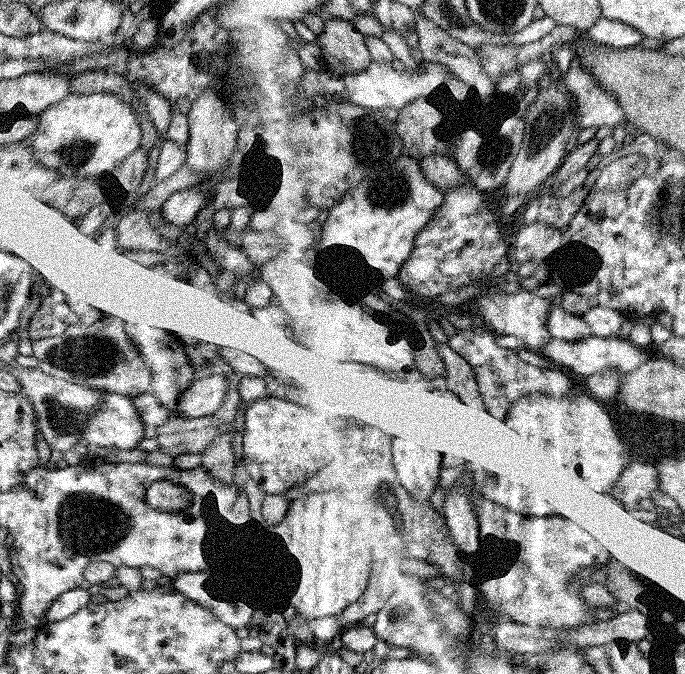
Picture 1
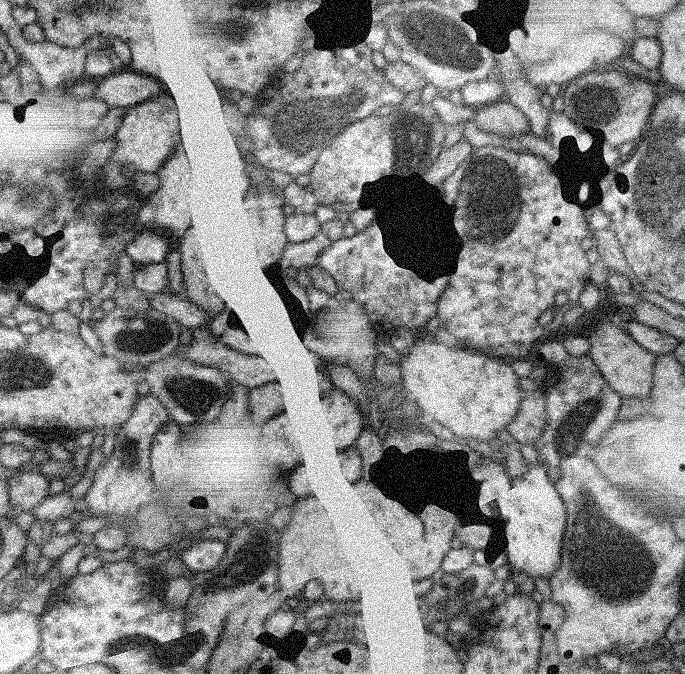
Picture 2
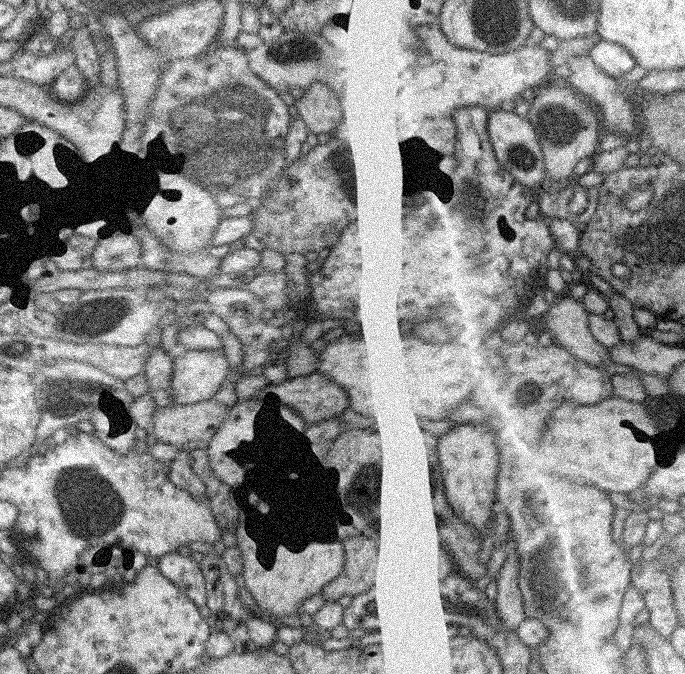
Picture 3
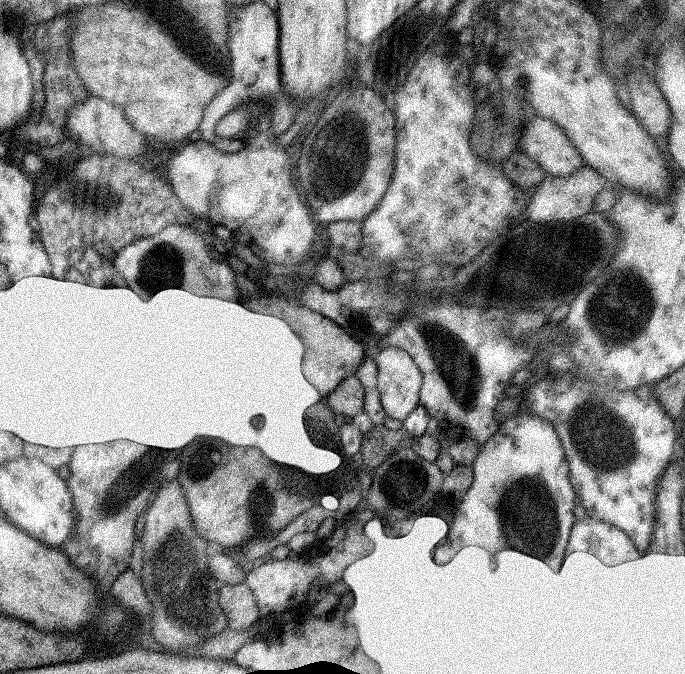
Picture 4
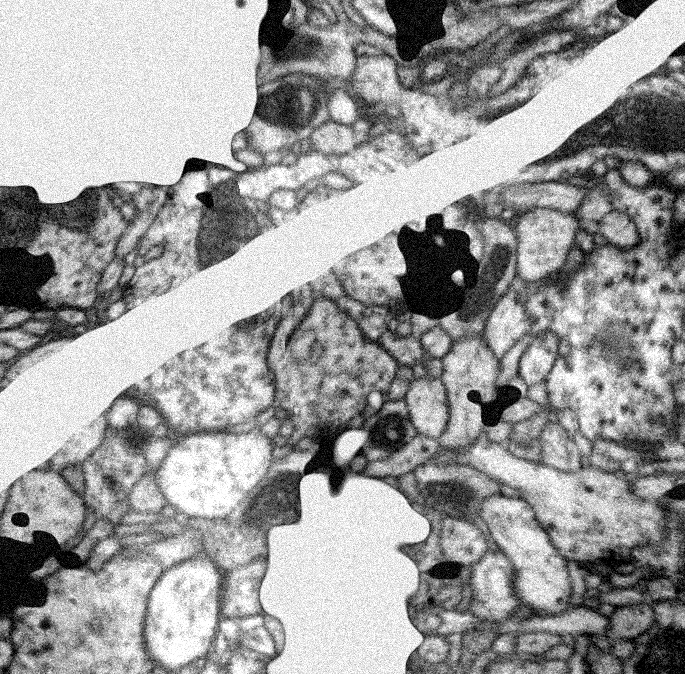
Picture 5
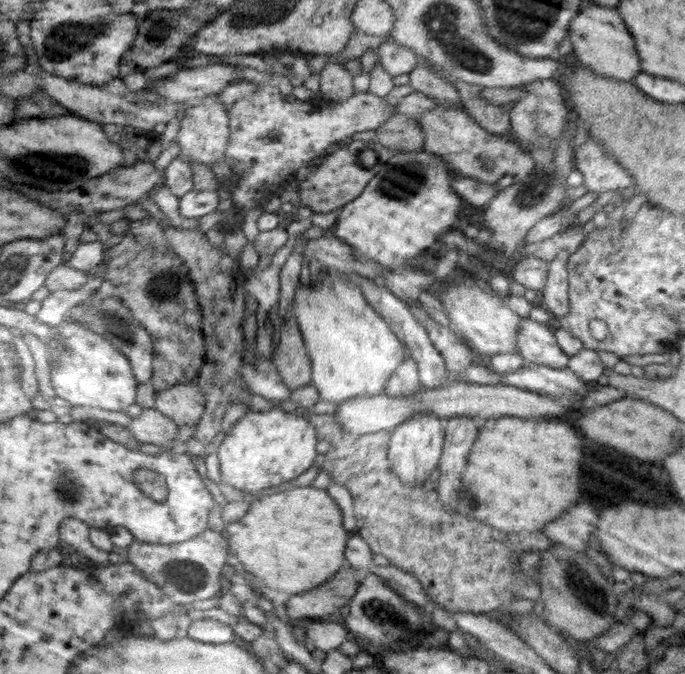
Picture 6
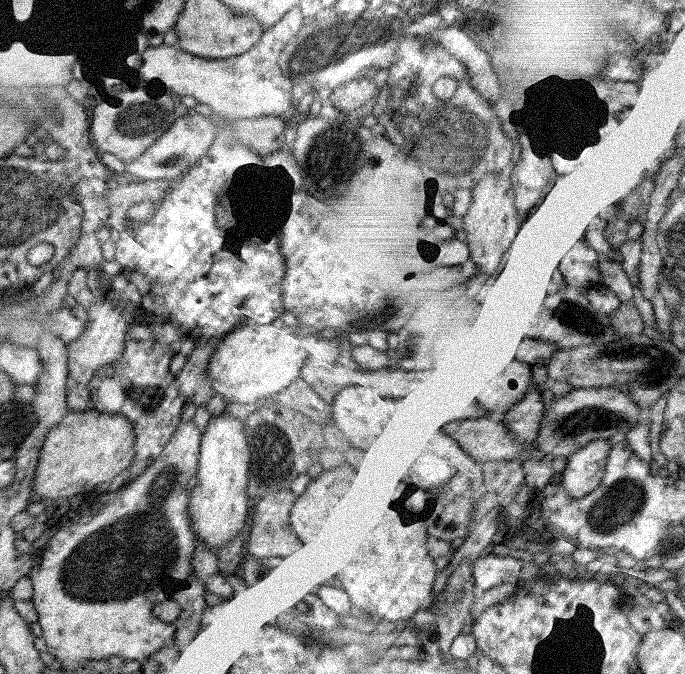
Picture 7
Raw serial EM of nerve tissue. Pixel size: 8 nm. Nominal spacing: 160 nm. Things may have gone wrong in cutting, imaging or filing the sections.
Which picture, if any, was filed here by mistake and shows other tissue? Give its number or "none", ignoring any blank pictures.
4

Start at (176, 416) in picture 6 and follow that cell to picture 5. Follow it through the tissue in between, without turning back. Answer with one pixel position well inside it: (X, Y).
(425, 398)

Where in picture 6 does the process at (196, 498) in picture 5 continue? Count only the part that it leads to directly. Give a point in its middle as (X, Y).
(347, 348)

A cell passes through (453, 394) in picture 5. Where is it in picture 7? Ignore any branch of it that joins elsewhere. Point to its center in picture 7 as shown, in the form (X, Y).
(491, 226)

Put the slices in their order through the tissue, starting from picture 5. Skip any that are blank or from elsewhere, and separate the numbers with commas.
5, 2, 7, 3, 1, 6

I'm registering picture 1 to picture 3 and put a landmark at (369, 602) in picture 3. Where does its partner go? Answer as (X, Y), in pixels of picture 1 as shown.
(395, 614)

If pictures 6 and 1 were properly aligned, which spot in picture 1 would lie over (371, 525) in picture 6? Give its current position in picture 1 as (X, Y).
(378, 511)

